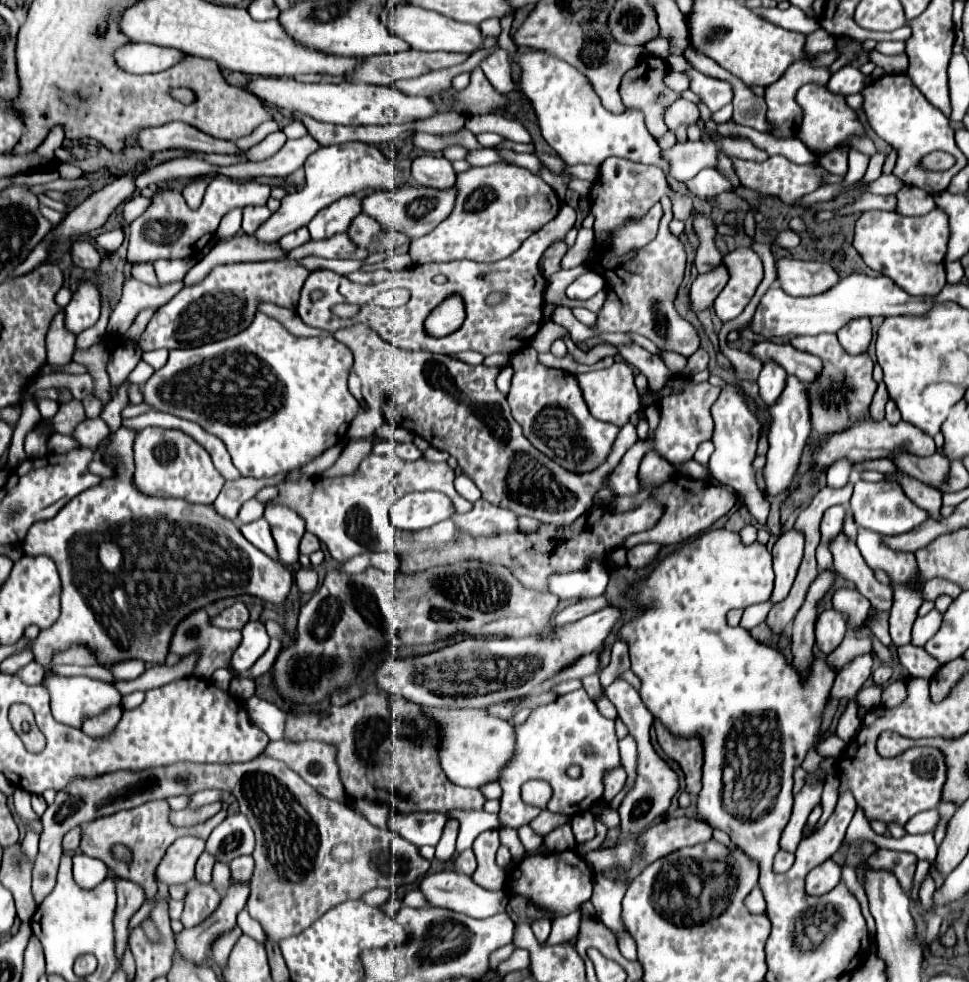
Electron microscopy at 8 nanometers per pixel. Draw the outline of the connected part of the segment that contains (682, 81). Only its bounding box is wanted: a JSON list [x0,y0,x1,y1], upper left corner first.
[665,71,691,91]

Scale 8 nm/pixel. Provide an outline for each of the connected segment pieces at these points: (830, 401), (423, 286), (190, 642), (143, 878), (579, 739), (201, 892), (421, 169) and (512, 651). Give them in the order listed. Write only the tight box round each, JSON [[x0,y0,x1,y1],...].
[[791,333,877,433],[297,205,575,357],[171,609,242,679],[81,801,227,897],[499,691,621,829],[181,881,221,929],[411,155,457,189],[375,607,621,709]]

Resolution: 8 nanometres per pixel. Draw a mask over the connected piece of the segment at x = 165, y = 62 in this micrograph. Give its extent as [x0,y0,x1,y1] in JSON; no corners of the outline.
[117,43,181,73]

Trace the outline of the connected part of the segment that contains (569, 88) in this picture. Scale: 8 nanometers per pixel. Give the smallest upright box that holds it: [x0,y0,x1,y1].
[515,53,669,173]

